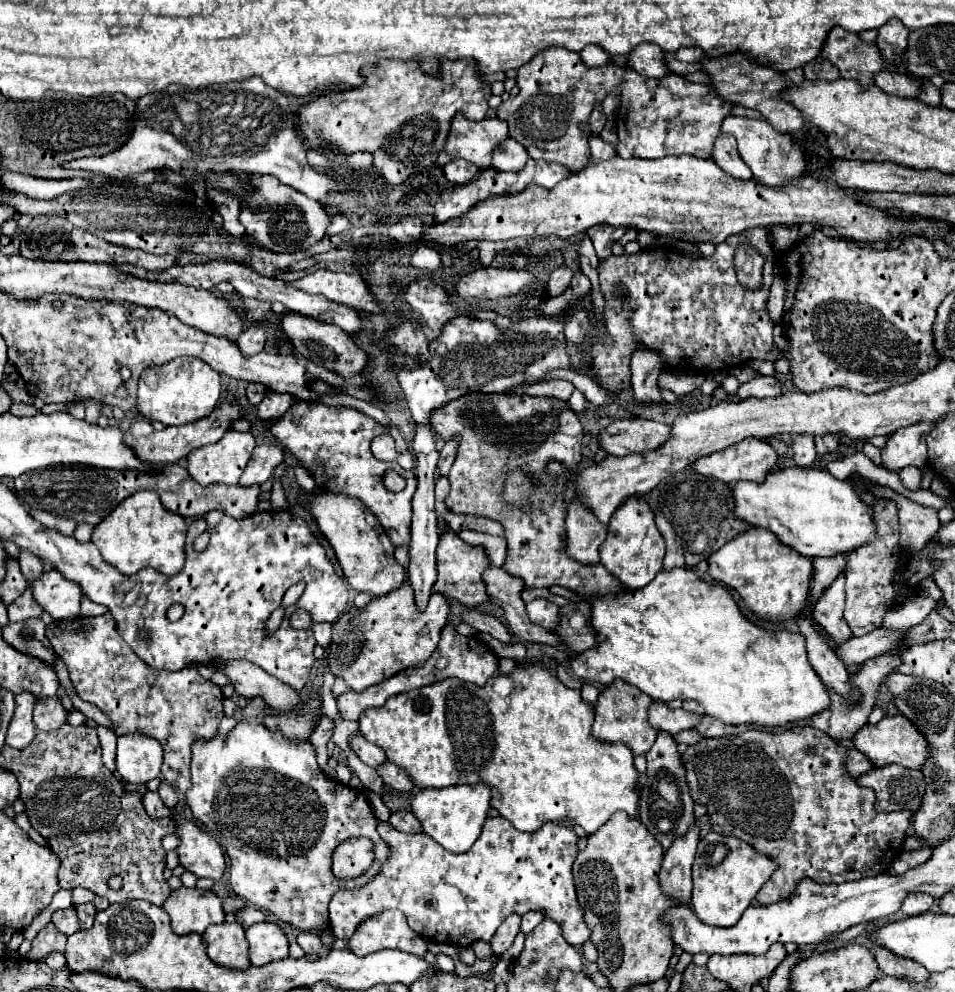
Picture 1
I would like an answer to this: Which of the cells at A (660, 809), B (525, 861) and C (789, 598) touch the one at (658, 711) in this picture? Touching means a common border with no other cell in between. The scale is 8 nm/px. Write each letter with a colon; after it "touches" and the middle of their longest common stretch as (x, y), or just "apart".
A: touches (666, 732)
B: apart
C: apart

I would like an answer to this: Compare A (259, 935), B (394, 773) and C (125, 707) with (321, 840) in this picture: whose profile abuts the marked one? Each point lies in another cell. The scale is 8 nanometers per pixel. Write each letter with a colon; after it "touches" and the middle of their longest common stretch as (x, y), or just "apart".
A: touches (278, 922)
B: apart
C: touches (191, 759)

